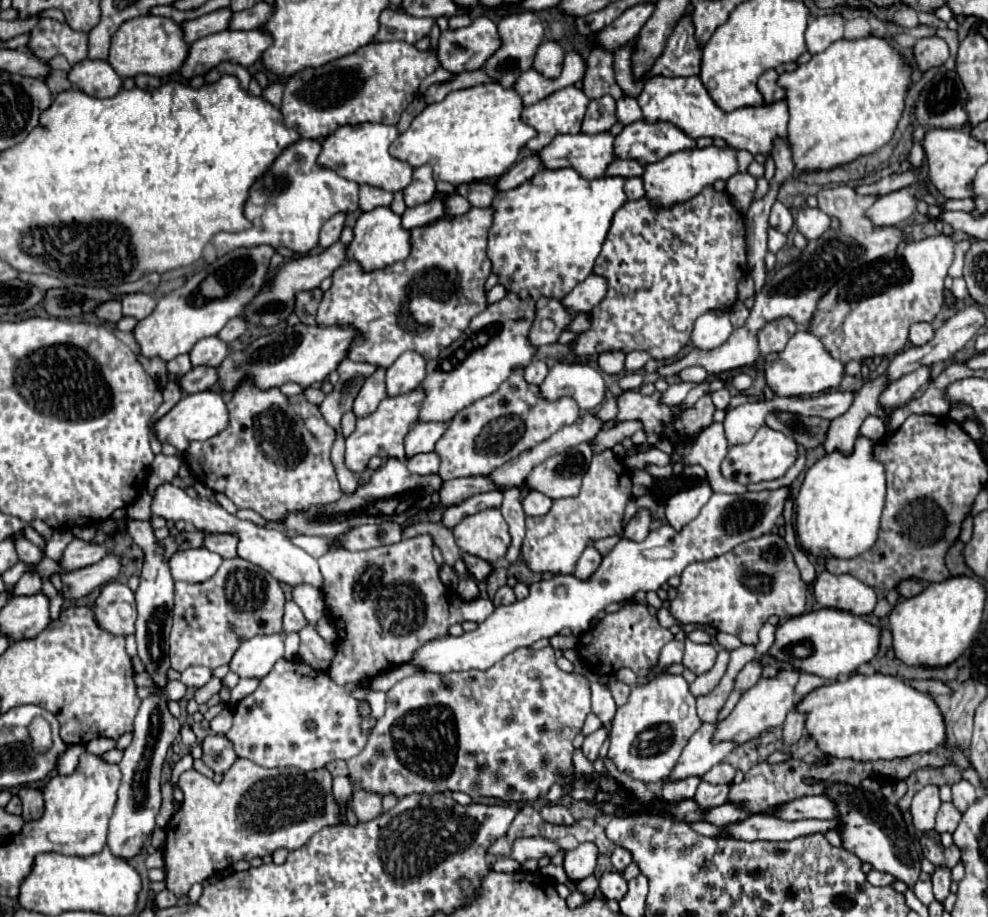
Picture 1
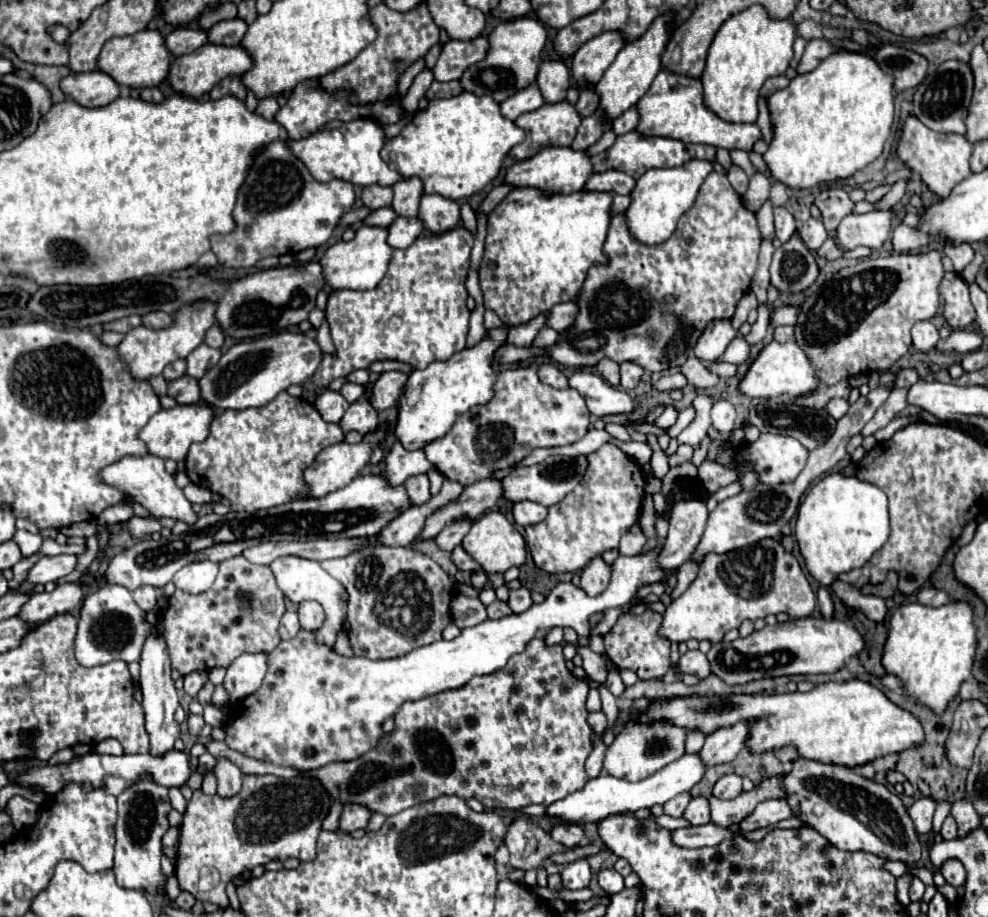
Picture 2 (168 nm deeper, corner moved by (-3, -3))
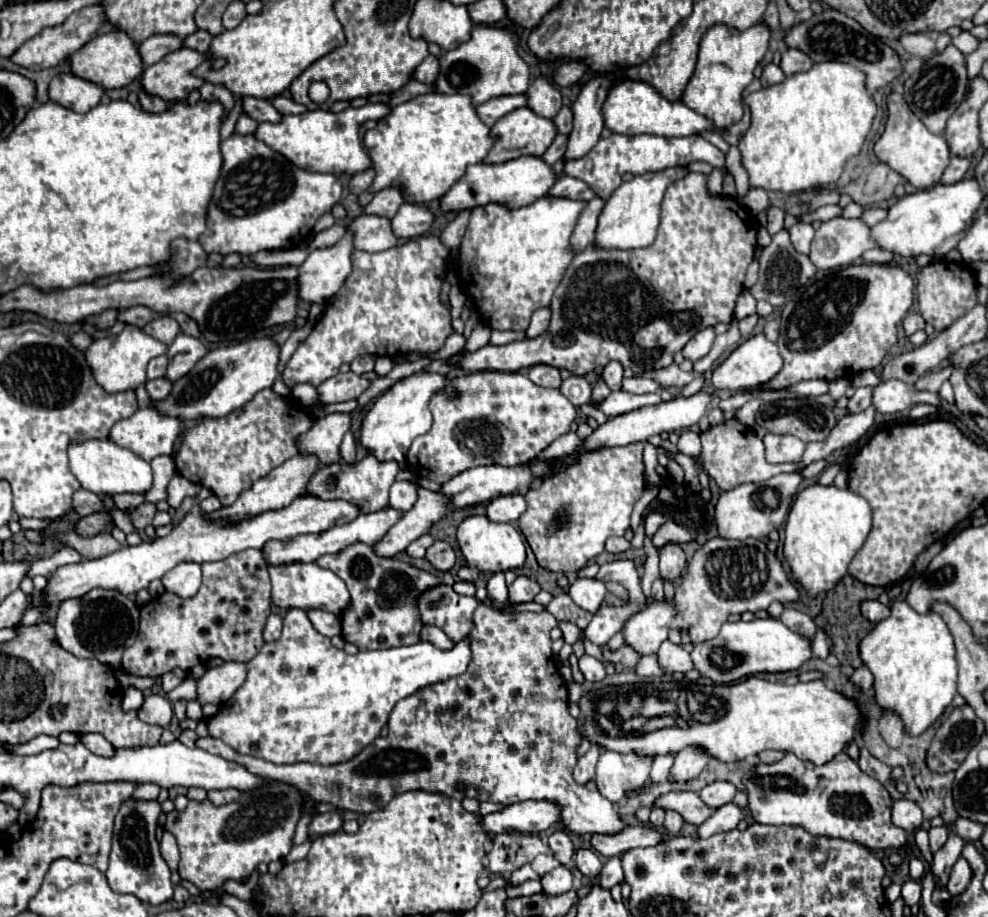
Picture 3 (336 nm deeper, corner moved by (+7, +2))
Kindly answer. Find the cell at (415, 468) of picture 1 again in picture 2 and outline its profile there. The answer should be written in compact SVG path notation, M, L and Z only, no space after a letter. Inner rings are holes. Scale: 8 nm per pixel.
M412 475L406 481L408 497L412 497L412 505L422 505L430 497L430 479L428 475Z

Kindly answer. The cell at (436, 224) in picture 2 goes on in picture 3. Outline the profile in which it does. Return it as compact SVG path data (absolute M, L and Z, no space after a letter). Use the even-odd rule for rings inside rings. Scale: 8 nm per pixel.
M404 202L390 222L392 222L394 236L408 240L408 238L418 238L424 232L428 232L432 220L434 220L434 216L430 210L426 210L418 204Z

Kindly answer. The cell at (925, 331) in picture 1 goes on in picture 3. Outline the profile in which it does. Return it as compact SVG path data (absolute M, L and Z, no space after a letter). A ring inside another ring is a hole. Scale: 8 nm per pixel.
M908 312L906 314L906 318L904 318L904 332L906 332L906 336L914 334L916 330L922 330L924 326L926 326L926 322L924 322L924 318L918 312Z

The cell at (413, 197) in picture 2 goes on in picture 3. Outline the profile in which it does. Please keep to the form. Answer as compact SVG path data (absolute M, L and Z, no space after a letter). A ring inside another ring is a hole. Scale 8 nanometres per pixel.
M386 188L374 196L374 200L364 208L364 212L382 216L382 218L392 218L402 202L404 202L404 198L398 188Z

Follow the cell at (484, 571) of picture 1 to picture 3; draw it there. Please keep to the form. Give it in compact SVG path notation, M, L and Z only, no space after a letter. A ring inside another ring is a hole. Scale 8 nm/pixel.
M438 540L438 542L434 542L434 544L426 550L426 560L428 560L436 570L446 572L446 570L450 570L450 568L456 564L456 554L454 554L454 550L450 548L448 542Z

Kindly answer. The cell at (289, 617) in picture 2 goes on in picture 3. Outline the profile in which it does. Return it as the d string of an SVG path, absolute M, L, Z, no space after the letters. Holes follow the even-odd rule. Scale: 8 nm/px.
M270 614L268 616L268 622L266 622L266 628L264 628L264 642L278 640L280 632L282 632L282 616Z

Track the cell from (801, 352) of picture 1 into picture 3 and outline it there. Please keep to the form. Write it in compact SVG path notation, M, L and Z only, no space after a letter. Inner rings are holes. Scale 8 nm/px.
M758 334L740 344L720 366L712 370L712 386L716 390L728 390L728 392L750 390L756 388L758 384L766 384L766 380L772 380L780 370L782 370L782 356L778 354L778 346L766 340L764 334Z

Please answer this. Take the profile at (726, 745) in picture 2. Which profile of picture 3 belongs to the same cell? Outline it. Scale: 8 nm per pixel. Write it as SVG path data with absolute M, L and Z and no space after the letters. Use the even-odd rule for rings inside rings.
M684 748L674 758L674 766L670 770L670 780L674 780L674 782L694 780L702 772L702 768L708 764L708 760L710 760L710 756L706 756L706 752L702 752L700 748Z

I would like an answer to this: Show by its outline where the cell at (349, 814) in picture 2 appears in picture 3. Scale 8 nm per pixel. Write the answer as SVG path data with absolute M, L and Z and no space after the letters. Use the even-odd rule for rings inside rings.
M328 812L328 814L318 814L312 818L310 826L308 826L308 834L310 838L316 836L324 836L324 834L334 834L342 830L342 816L338 812Z

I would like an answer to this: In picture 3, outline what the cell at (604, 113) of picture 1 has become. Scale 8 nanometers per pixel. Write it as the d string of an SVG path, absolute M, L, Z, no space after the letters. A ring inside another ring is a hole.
M556 136L554 138L554 142L550 144L550 148L542 154L542 160L546 162L546 164L554 164L556 160L560 160L562 156L564 156L564 152L566 152L566 140L568 140L568 136Z

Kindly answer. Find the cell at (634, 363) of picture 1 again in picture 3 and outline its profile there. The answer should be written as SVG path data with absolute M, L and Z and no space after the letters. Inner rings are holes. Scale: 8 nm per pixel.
M610 362L602 370L602 380L610 390L620 390L622 388L622 364Z

